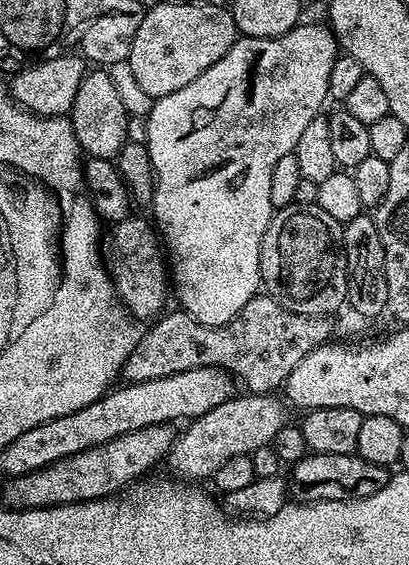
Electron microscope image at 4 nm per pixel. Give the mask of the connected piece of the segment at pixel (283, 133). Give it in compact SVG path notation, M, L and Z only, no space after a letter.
M304 23L292 27L287 33L274 39L238 38L230 51L219 61L215 61L211 69L207 69L207 73L199 73L199 77L195 77L191 85L183 85L183 89L156 100L153 108L147 112L147 137L144 144L149 148L151 165L157 174L157 188L151 204L151 212L153 211L154 215L152 218L159 228L159 235L163 240L168 262L171 264L171 283L175 288L175 295L177 291L178 301L181 302L178 303L180 310L195 317L195 321L203 325L218 327L231 321L239 313L239 309L243 309L243 305L247 305L247 301L251 301L253 296L258 294L262 286L261 242L275 210L271 205L271 169L275 169L279 157L287 157L296 152L303 129L307 129L307 125L311 125L311 121L322 114L321 106L329 99L327 77L331 77L331 65L335 65L339 54L337 39L328 26Z

